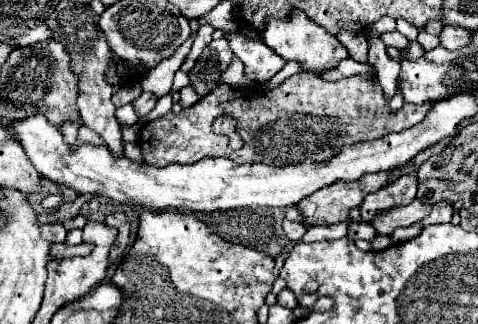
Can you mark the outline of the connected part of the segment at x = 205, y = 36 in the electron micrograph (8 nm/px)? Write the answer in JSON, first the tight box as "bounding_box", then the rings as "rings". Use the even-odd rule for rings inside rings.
{"bounding_box":[180,24,214,72],"rings":[[[210,24],[200,26],[198,36],[196,36],[196,40],[194,40],[194,44],[192,44],[192,50],[190,50],[190,54],[188,54],[186,62],[180,66],[180,70],[182,70],[182,72],[190,72],[190,70],[194,68],[196,60],[198,60],[198,58],[200,58],[200,54],[202,54],[202,48],[206,48],[206,46],[212,42],[212,32],[214,32],[214,28],[212,28]]]}

